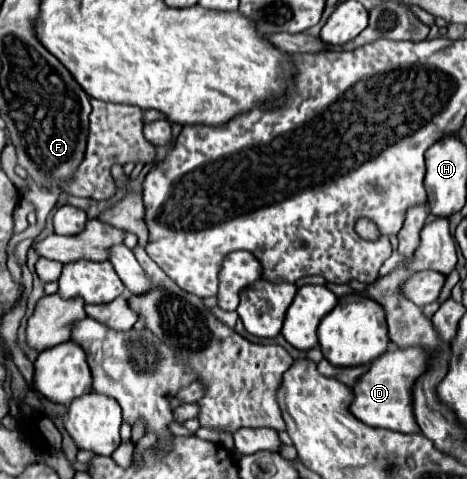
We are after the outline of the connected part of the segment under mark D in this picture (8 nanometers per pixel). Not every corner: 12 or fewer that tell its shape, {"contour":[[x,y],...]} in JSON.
{"contour":[[422,347],[390,349],[354,385],[350,411],[370,427],[418,433],[412,387]]}

